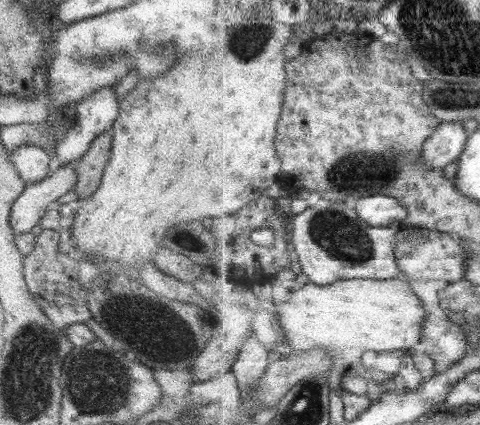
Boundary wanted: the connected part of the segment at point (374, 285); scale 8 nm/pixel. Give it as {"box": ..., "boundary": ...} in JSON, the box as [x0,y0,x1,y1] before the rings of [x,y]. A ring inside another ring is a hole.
{"box":[270,277,428,389],"boundary":[[[403,277],[394,279],[349,279],[340,280],[332,285],[321,286],[308,282],[304,288],[294,290],[288,300],[283,303],[273,303],[270,307],[278,313],[278,323],[282,328],[285,342],[283,346],[287,350],[300,351],[312,348],[326,348],[332,354],[334,364],[332,367],[330,389],[341,389],[340,379],[346,373],[346,369],[352,365],[358,365],[359,360],[366,351],[394,351],[404,349],[411,351],[416,345],[422,344],[421,338],[423,317],[428,316],[424,307],[420,305],[420,299],[412,291],[412,287]]]}

